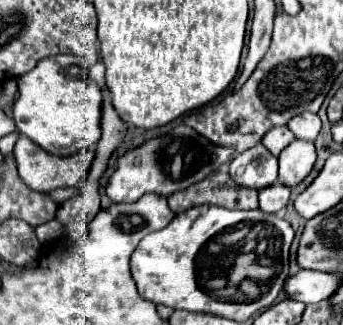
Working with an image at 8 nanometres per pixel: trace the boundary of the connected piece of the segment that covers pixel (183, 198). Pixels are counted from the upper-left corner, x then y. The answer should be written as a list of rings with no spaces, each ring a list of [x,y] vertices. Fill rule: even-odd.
[[[211,173],[201,183],[187,187],[185,191],[177,191],[169,195],[169,207],[173,213],[187,211],[195,205],[219,205],[225,209],[257,209],[257,191],[237,187],[227,173]]]

